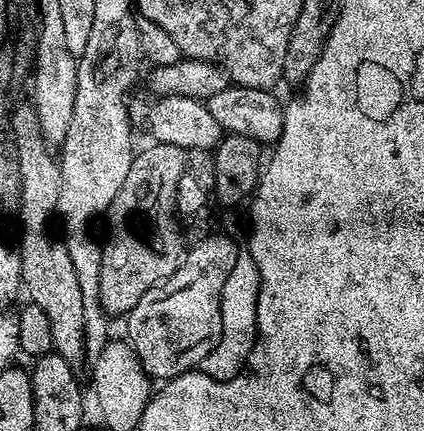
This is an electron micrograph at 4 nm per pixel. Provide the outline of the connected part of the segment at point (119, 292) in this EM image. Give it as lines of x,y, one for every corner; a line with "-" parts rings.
155,142
149,145
135,153
126,182
114,194
114,202
106,213
112,229
108,241
105,239
102,244
100,305
112,318
127,317
146,290
178,270
186,251
186,243
176,229
176,187
186,175
185,149

